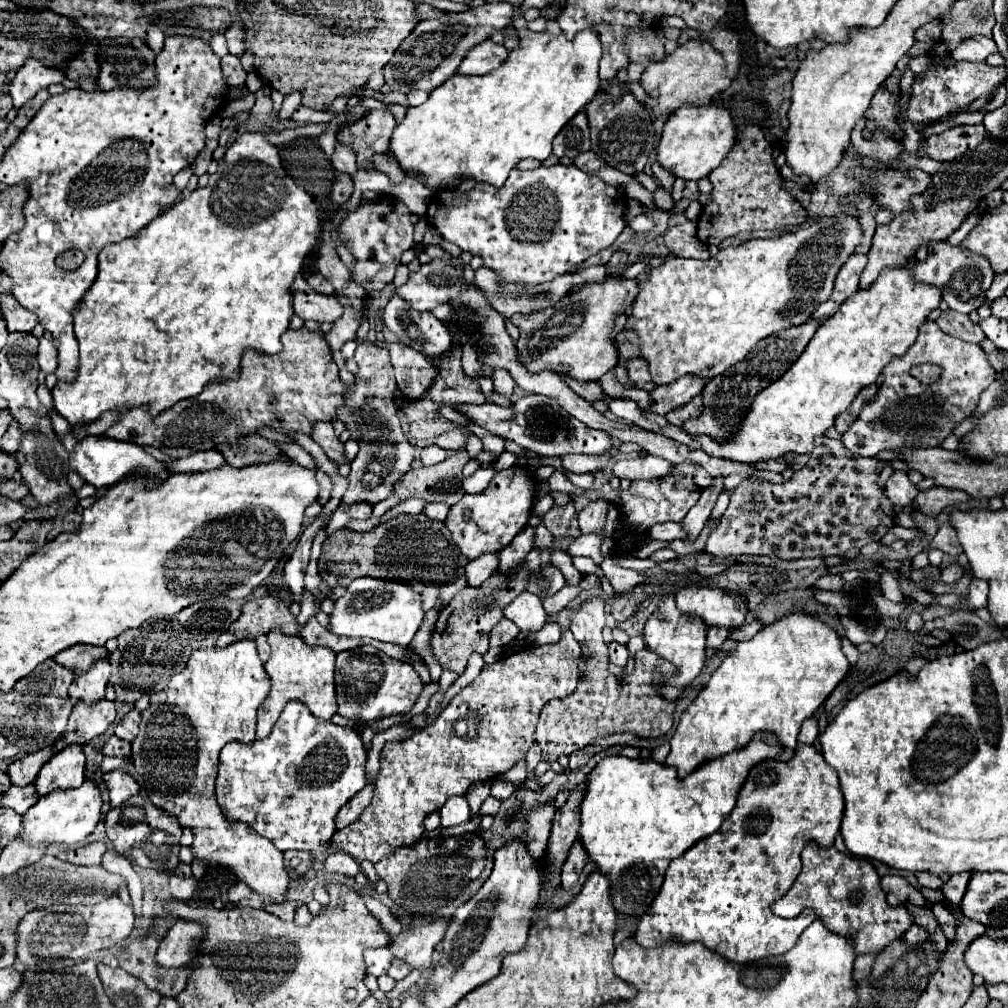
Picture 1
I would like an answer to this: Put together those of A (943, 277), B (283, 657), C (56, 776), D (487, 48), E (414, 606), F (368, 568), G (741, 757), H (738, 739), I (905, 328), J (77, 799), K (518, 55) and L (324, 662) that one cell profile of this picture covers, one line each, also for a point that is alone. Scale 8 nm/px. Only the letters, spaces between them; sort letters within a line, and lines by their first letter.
A
B L
C
D
E
F
G
H
I
J
K

